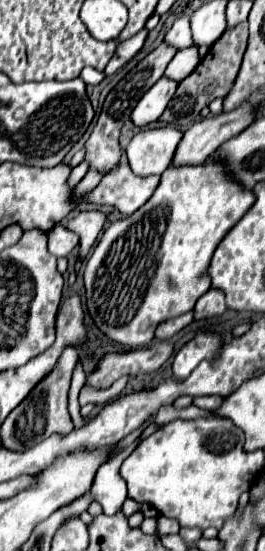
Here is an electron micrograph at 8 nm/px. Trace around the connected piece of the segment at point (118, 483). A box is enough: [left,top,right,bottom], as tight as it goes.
[90,439,140,514]

